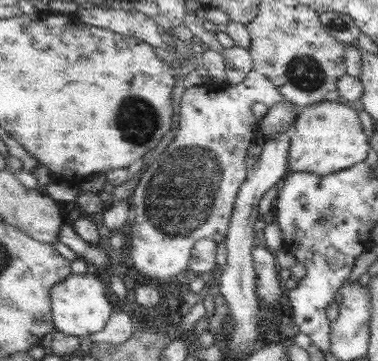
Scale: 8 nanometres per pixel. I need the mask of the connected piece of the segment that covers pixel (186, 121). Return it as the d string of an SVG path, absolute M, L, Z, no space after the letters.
M255 69L240 85L210 81L184 91L176 136L146 168L131 196L134 211L130 255L141 275L155 283L171 283L175 275L190 269L197 241L224 241L238 191L248 178L248 153L261 126L253 115L253 105L259 102L270 108L286 101L277 87Z

